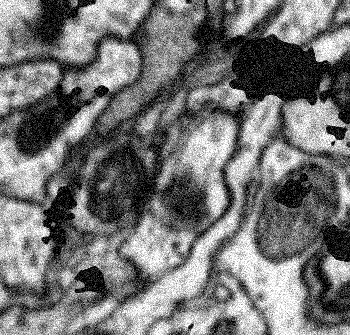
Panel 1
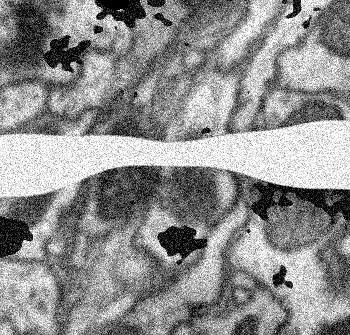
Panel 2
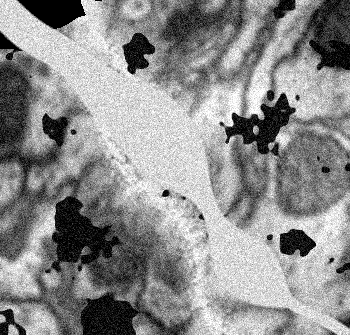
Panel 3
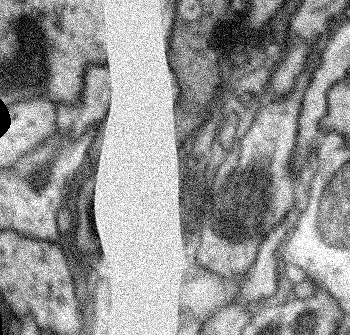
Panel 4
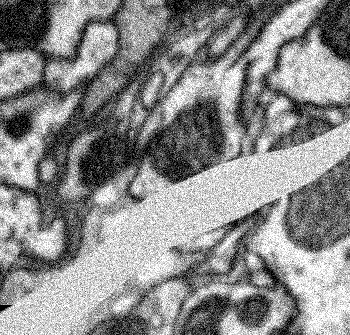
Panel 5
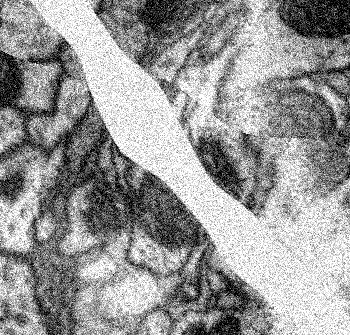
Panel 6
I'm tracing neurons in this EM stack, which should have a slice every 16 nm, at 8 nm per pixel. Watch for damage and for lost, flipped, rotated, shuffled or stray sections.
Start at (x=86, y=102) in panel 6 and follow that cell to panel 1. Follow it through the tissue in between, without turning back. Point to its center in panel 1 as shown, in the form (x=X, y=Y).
(x=118, y=62)

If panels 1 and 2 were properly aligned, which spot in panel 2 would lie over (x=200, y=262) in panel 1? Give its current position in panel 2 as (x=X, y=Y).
(x=215, y=262)

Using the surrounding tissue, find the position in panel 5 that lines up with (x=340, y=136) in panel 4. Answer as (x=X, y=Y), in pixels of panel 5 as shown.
(x=290, y=98)

